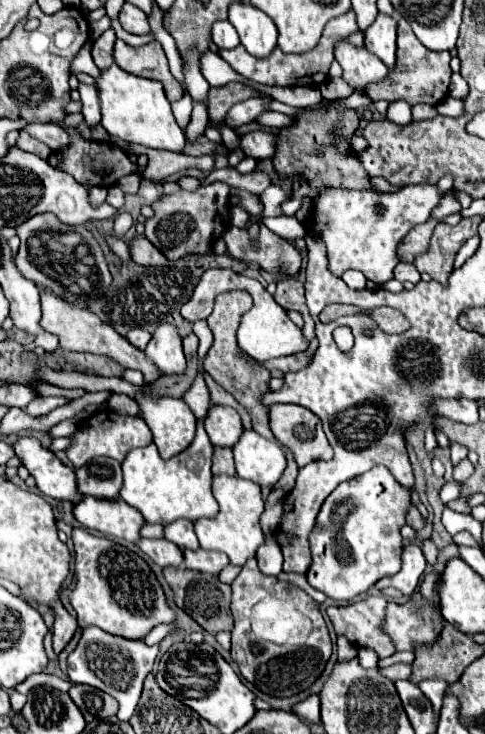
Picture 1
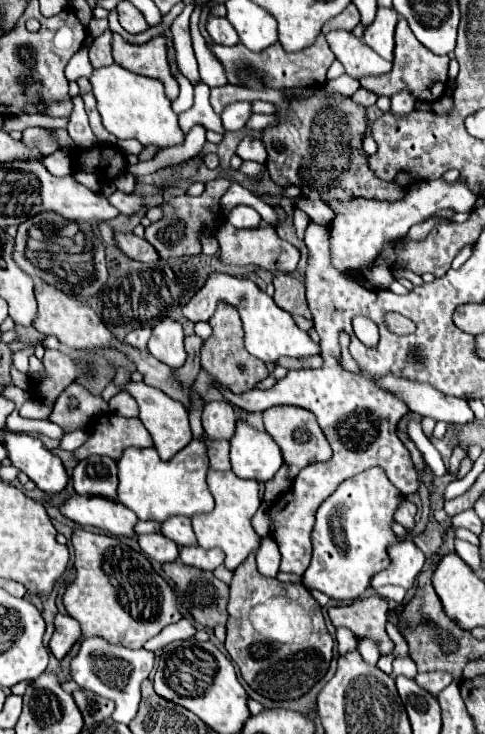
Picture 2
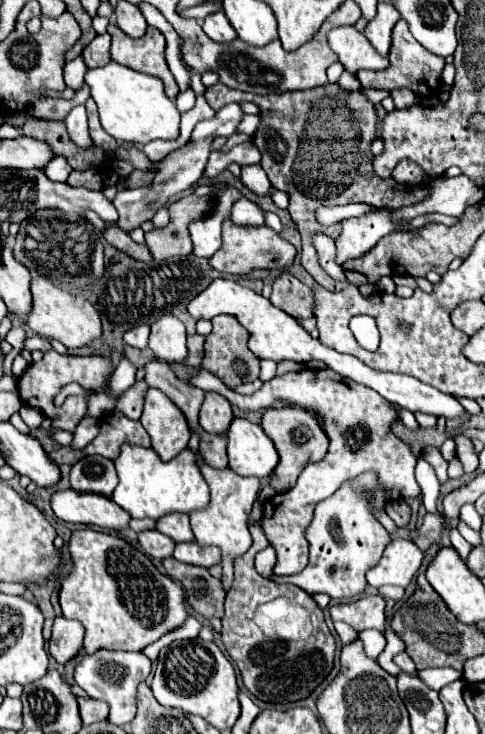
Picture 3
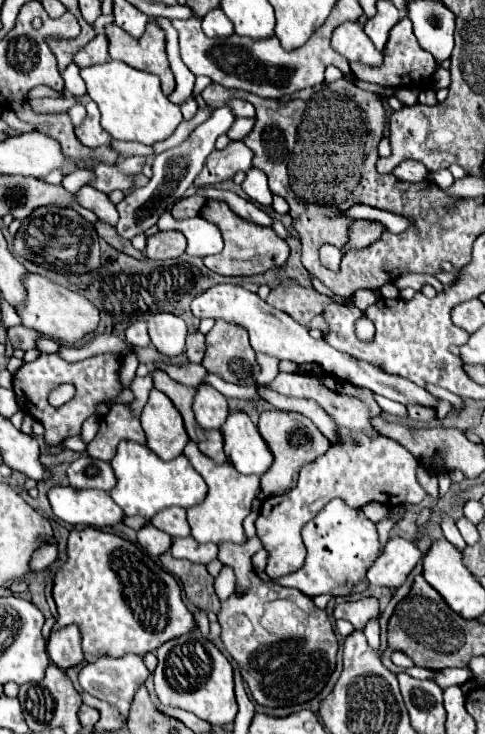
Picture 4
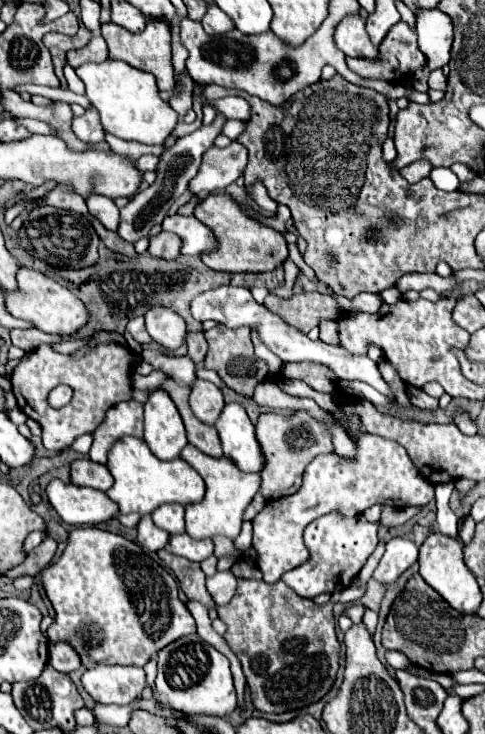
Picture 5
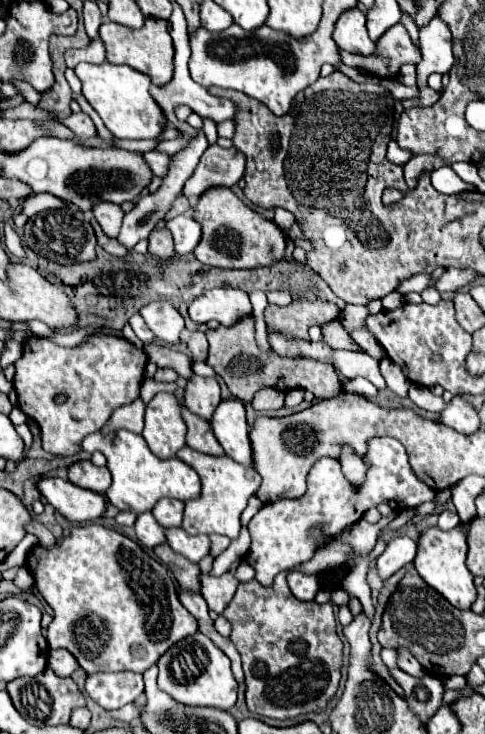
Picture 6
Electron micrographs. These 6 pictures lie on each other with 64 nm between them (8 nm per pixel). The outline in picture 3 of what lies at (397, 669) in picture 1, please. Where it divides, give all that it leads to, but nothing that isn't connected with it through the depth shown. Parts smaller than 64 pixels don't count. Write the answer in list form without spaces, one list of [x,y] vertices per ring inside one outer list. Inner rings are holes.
[[[402,652],[402,654],[398,654],[398,656],[394,656],[394,664],[402,670],[402,672],[408,672],[408,674],[416,674],[416,666],[414,666],[414,662]]]

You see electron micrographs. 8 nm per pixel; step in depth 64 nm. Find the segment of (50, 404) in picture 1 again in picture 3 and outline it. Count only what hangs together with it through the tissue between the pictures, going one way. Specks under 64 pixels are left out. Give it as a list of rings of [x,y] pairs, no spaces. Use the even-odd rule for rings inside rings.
[[[22,404],[22,408],[20,408],[20,416],[22,416],[22,420],[24,420],[32,430],[36,430],[36,428],[44,422],[44,418],[46,418],[44,412],[40,412],[38,408],[26,406],[26,404]]]

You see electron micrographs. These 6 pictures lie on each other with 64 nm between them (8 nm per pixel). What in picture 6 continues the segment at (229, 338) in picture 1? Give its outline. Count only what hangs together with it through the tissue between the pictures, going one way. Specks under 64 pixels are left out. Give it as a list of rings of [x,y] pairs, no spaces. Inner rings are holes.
[[[248,318],[232,328],[218,326],[206,332],[206,338],[210,342],[210,354],[206,364],[212,366],[218,376],[222,376],[222,380],[236,398],[250,402],[254,392],[260,390],[262,386],[272,386],[286,392],[294,388],[304,388],[310,390],[316,398],[332,398],[342,392],[340,378],[330,364],[322,364],[312,358],[282,358],[278,354],[260,354],[254,342],[252,326],[254,318]]]

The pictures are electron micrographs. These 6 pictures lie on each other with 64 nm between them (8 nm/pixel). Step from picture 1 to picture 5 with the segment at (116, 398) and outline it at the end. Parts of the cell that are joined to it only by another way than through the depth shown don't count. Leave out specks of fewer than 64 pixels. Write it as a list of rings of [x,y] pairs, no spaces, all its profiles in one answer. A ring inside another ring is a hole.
[[[154,370],[154,372],[150,372],[148,376],[140,376],[140,374],[134,374],[134,378],[132,378],[132,388],[134,390],[142,390],[142,392],[148,392],[148,390],[154,390],[154,388],[158,388],[158,384],[162,382],[162,378],[164,378],[166,374],[162,374],[162,372],[158,372],[158,370]]]

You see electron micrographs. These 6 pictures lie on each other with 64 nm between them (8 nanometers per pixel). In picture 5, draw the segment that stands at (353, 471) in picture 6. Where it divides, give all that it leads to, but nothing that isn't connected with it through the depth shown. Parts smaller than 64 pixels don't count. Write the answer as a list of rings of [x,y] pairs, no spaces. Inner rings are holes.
[[[338,422],[330,424],[330,436],[332,436],[332,444],[334,444],[336,454],[346,456],[346,458],[354,458],[354,454],[356,454],[354,444],[352,444],[350,436],[342,430],[342,426]]]

